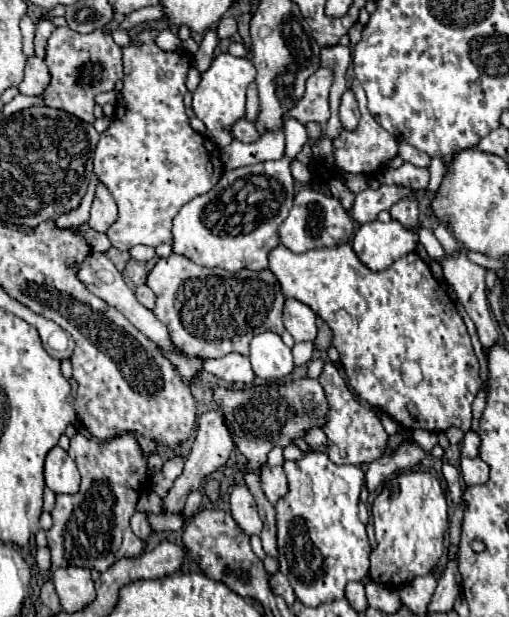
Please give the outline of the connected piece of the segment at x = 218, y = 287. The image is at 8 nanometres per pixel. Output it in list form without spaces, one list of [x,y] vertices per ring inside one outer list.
[[[172,254],[156,262],[156,266],[150,270],[146,278],[146,284],[158,296],[154,316],[168,328],[168,334],[174,346],[188,356],[206,360],[206,358],[222,358],[230,352],[248,354],[248,344],[254,334],[260,334],[266,330],[274,330],[276,334],[284,332],[282,308],[284,308],[286,298],[282,296],[280,284],[270,270],[228,272],[222,268],[204,268],[204,266],[194,264],[186,256]]]

